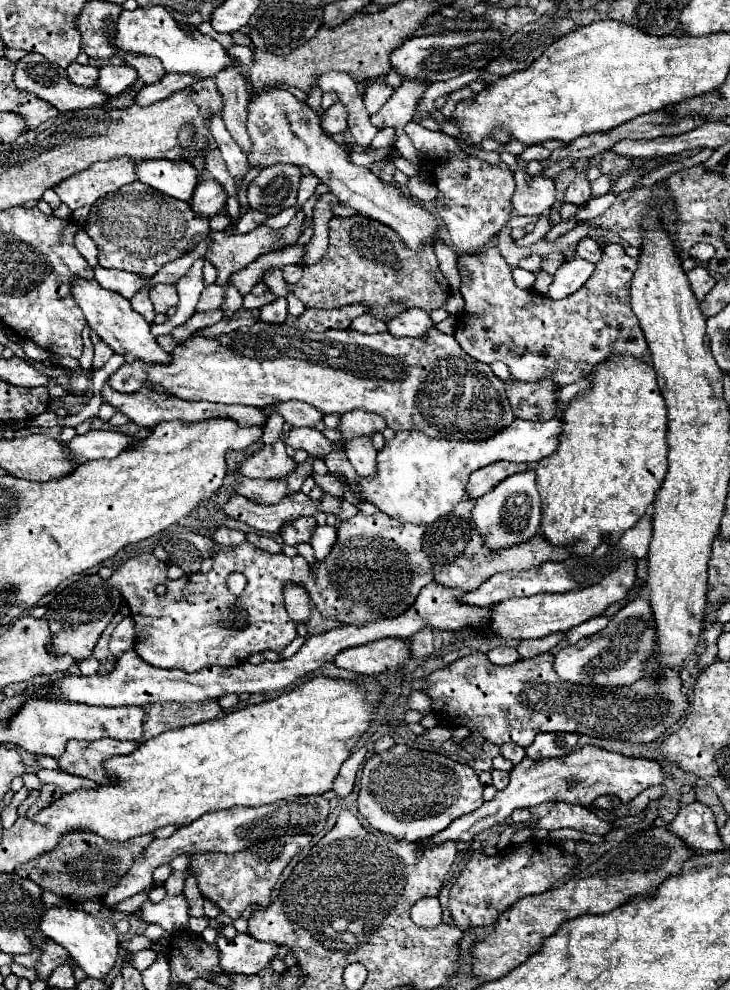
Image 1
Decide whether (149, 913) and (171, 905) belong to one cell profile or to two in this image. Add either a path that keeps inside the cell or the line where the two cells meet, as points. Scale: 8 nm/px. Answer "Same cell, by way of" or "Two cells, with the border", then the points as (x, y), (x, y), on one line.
Same cell, by way of (162, 907)

